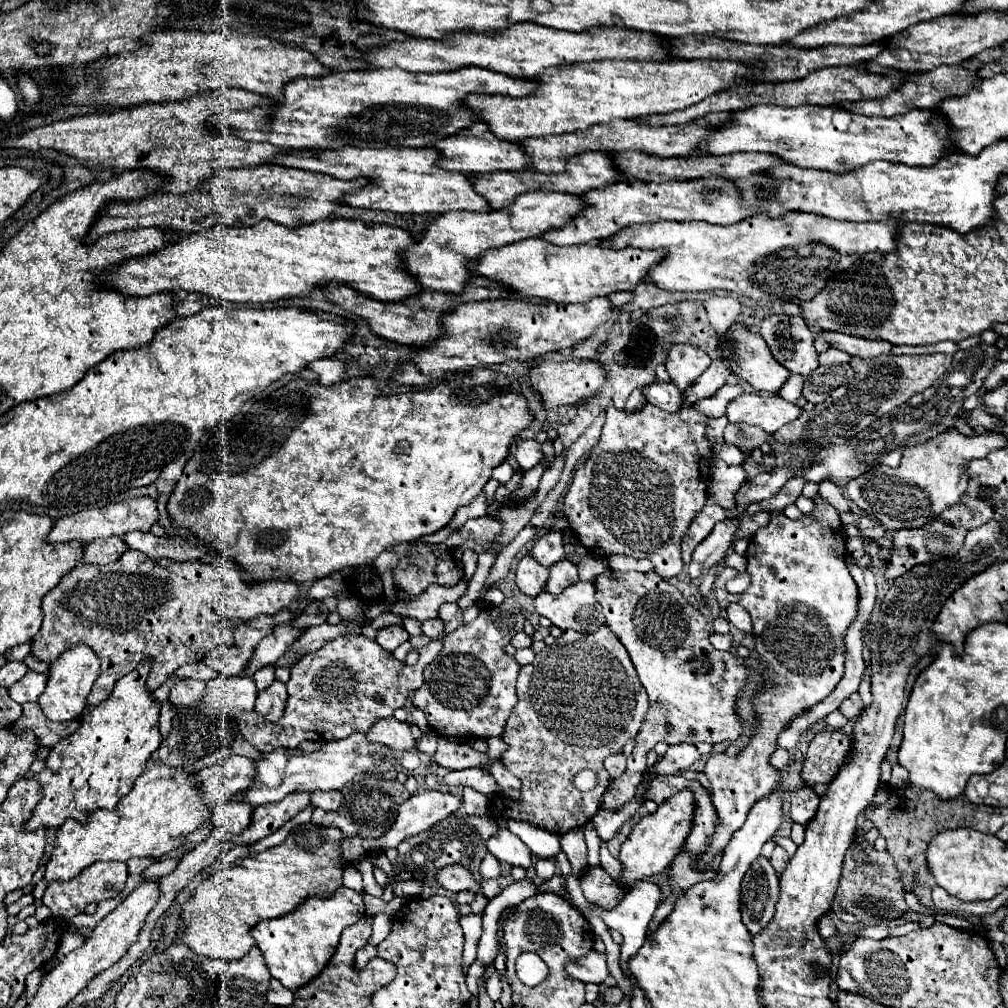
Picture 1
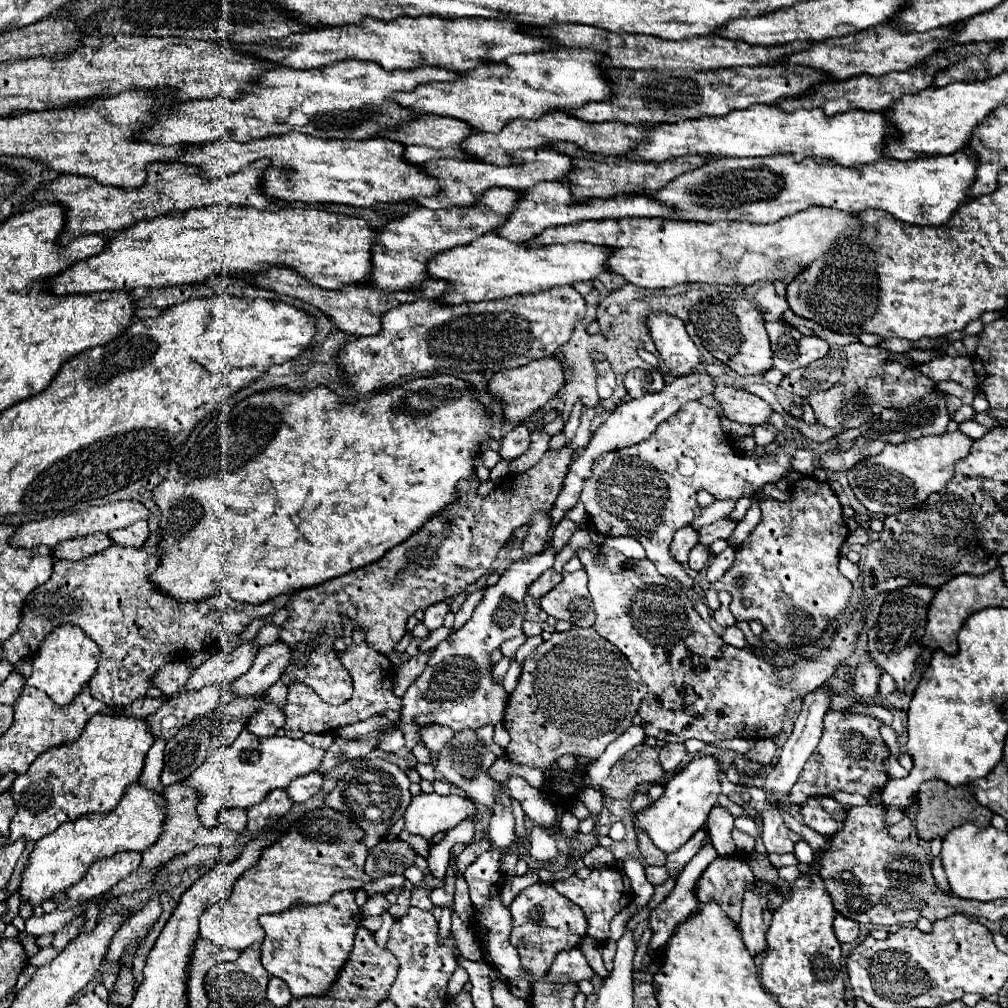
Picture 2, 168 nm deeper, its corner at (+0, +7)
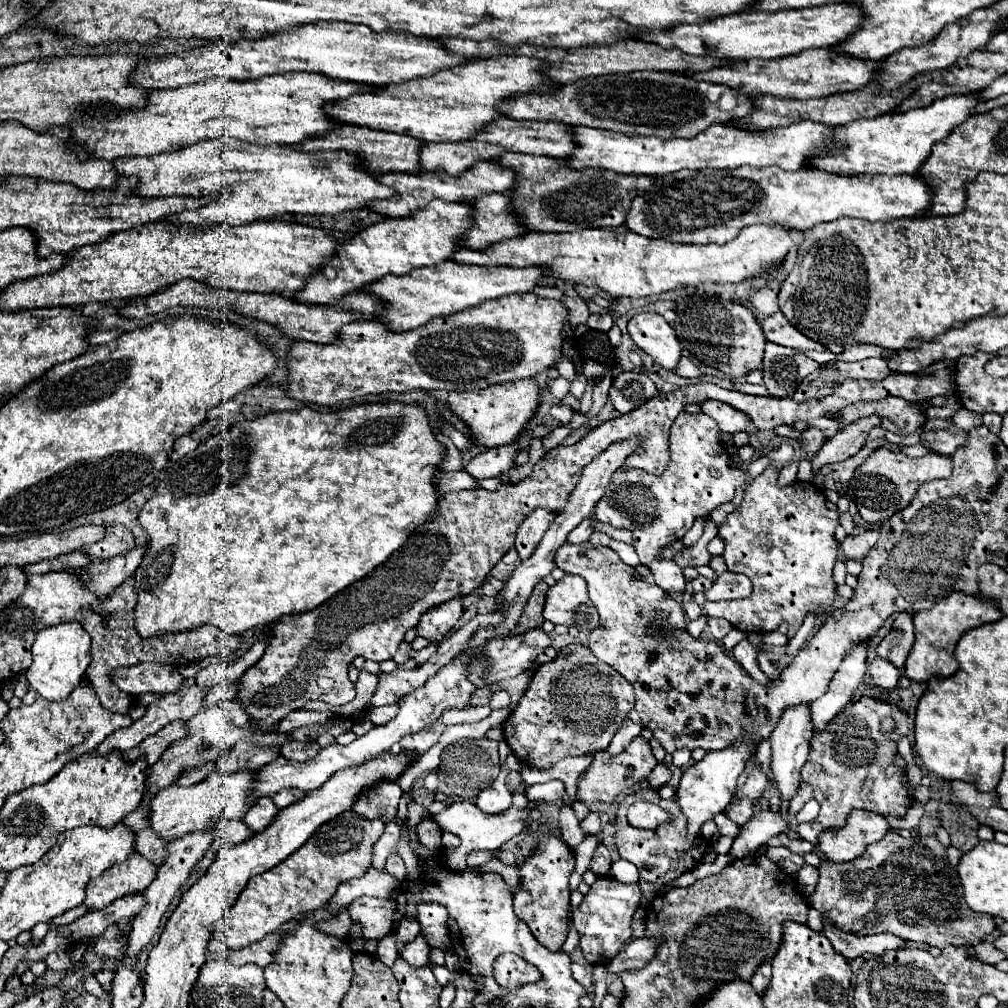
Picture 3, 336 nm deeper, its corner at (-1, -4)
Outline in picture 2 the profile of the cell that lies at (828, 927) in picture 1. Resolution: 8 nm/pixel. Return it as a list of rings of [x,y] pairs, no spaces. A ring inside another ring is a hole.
[[[841,914],[835,916],[833,928],[835,928],[835,934],[837,934],[839,942],[849,942],[851,944],[851,942],[855,942],[859,938],[859,924],[845,918],[845,916],[841,916]]]

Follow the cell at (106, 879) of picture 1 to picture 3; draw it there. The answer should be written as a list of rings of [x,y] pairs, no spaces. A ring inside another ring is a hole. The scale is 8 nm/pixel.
[[[132,855],[126,861],[112,865],[104,875],[88,881],[84,905],[88,911],[102,909],[118,897],[144,891],[154,877],[156,867],[142,855]]]

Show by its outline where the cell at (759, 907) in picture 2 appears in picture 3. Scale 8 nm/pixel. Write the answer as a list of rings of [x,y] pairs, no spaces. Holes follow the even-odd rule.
[[[766,959],[766,961],[756,969],[756,975],[752,975],[750,983],[752,983],[752,987],[756,989],[758,995],[762,995],[762,991],[764,991],[766,985],[770,983],[770,973],[772,973],[772,959]]]

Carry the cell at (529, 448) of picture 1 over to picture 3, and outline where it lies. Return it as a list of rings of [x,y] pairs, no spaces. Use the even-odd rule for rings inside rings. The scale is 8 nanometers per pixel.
[[[516,443],[504,445],[504,447],[494,447],[486,453],[476,455],[464,469],[476,479],[500,477],[502,473],[506,473],[514,467],[516,455],[518,455],[518,445]]]

